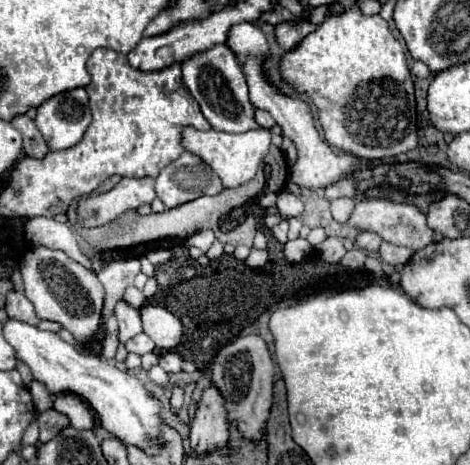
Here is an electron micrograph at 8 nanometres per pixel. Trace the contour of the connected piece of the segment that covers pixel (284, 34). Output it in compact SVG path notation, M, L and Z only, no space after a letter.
M294 22L294 24L280 24L276 26L276 40L284 50L296 48L316 26L312 22Z

